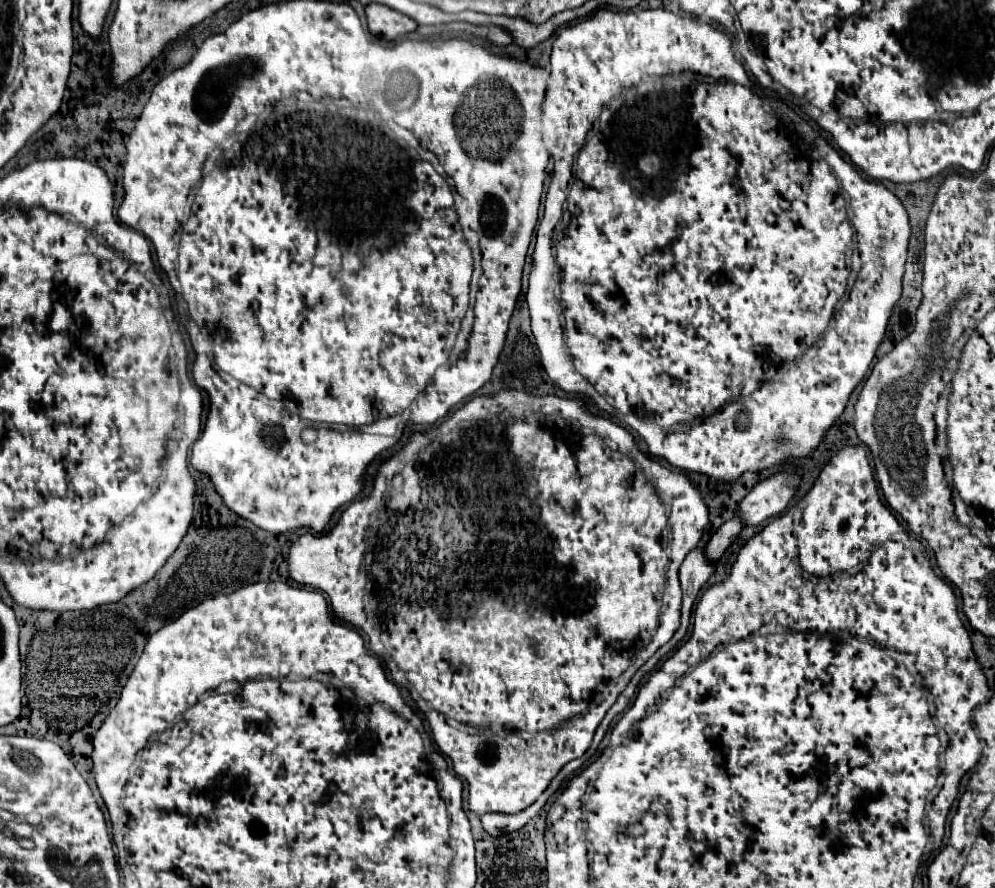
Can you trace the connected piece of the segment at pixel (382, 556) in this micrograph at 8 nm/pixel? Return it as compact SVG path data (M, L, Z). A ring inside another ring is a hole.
M505 388L495 394L495 402L471 398L443 424L433 426L427 432L413 432L409 436L409 442L397 454L383 460L375 476L375 490L369 498L351 502L349 508L341 514L339 522L329 532L319 536L301 534L289 548L289 576L303 586L311 586L325 592L331 602L333 614L337 618L351 622L353 626L369 634L371 650L379 630L379 644L375 646L375 654L387 666L393 682L407 692L407 696L417 704L419 710L425 710L423 714L427 716L435 744L439 746L441 754L445 754L453 762L453 770L457 772L457 776L461 776L467 782L469 810L477 816L483 816L487 812L511 814L529 808L547 790L551 780L559 774L559 770L567 762L581 758L589 750L597 726L601 724L607 710L615 704L617 696L627 686L627 680L631 680L631 676L643 666L643 662L647 662L657 652L657 648L667 644L671 636L677 632L679 612L681 612L679 564L683 564L685 556L697 546L705 526L709 524L709 508L701 492L689 480L689 476L677 470L669 470L661 466L657 460L643 454L637 448L633 436L625 428L613 424L609 418L593 414L583 400L533 396L525 390ZM531 420L535 420L537 426L533 434L529 432L531 428L529 424L533 424ZM417 460L423 462L421 466L425 472L427 502L413 502L413 498L417 498L419 492L413 492L411 488L407 490L403 488L401 468ZM385 474L391 474L391 478L389 484L383 488L381 484L385 484ZM381 490L383 490L383 500L375 504ZM365 530L367 530L367 540L363 552ZM669 536L672 536L671 554L667 554L664 548L664 544L669 544Z

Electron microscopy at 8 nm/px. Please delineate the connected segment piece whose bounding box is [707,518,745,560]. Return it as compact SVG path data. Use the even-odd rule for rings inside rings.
M733 518L733 520L729 520L729 522L725 522L713 536L711 536L711 540L709 540L709 544L707 544L707 556L711 558L711 560L719 560L721 558L721 554L731 546L731 542L739 536L739 532L743 530L743 522L741 520L737 520L737 518Z

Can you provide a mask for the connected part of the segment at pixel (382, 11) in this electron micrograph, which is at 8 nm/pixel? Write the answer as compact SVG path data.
M369 4L365 8L365 14L369 32L373 36L381 36L383 40L395 40L397 36L403 36L417 28L415 20L381 4Z

